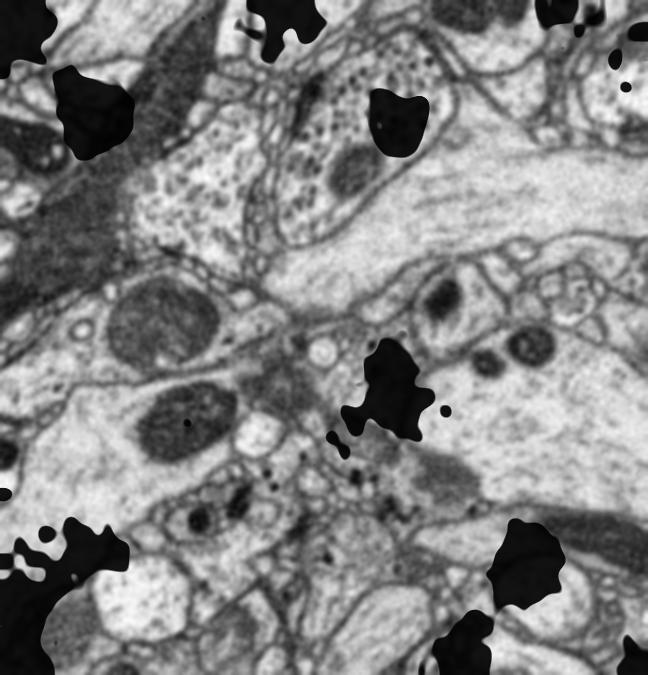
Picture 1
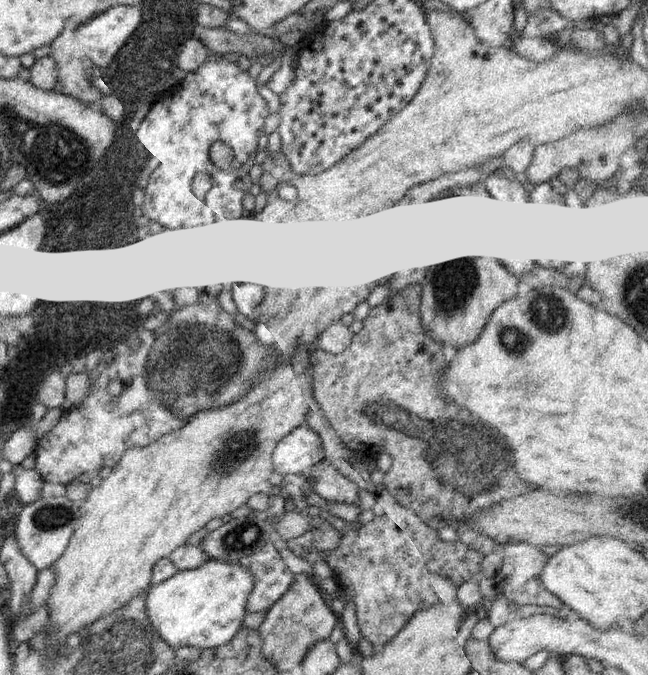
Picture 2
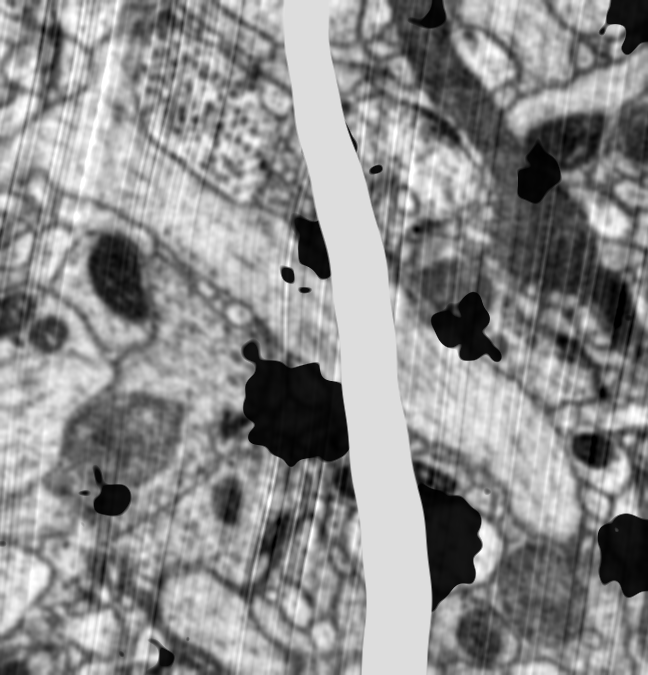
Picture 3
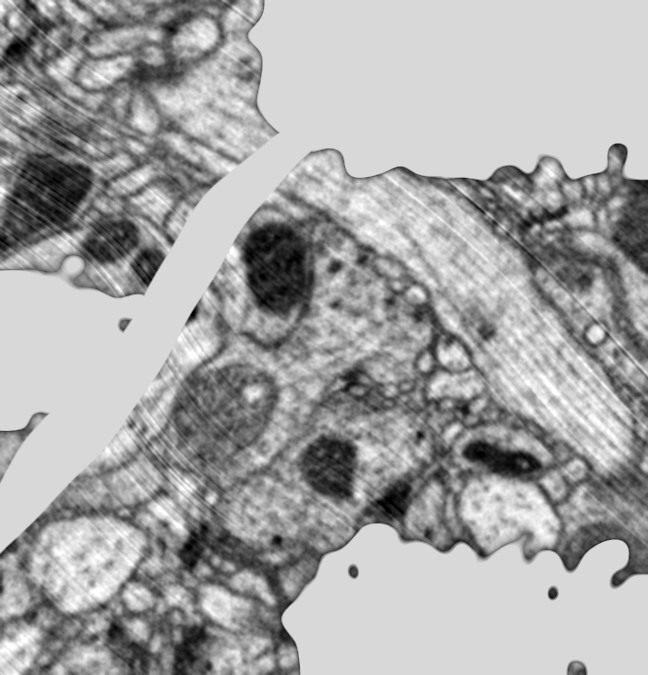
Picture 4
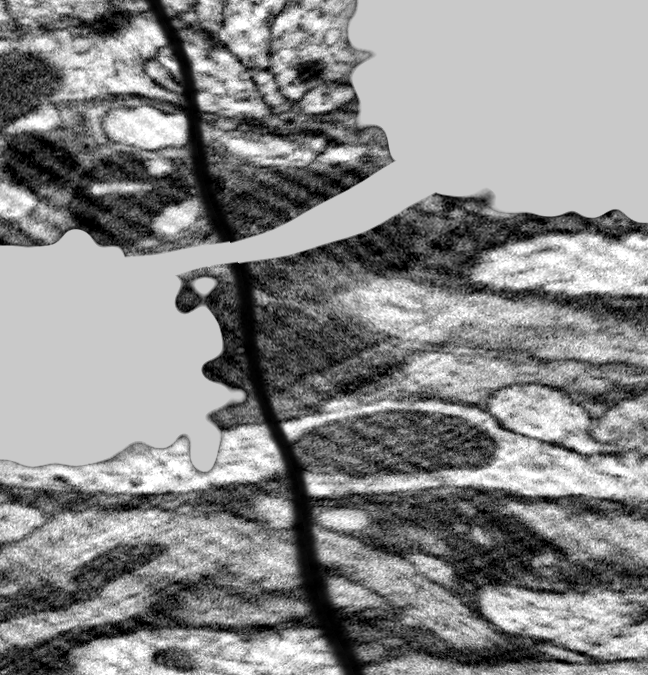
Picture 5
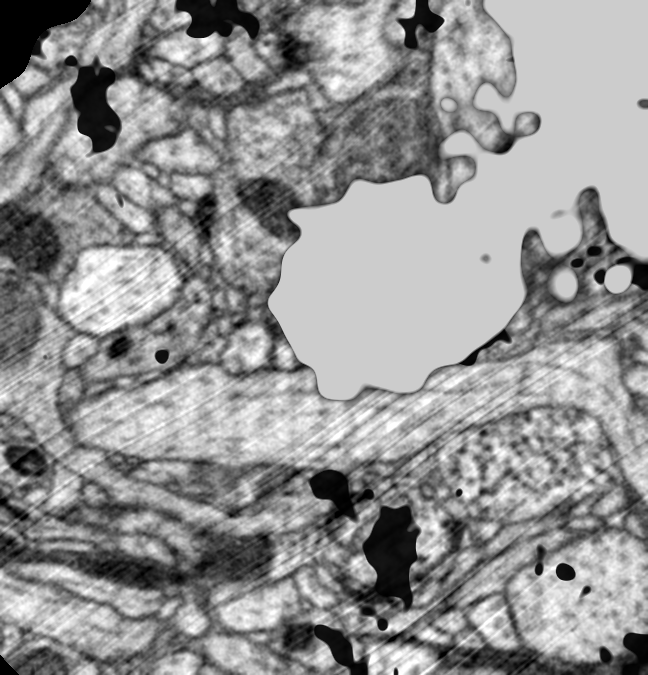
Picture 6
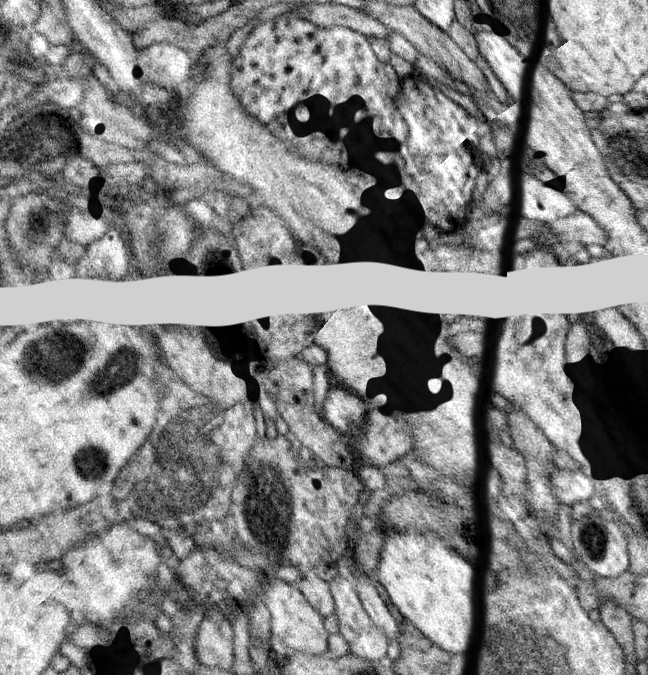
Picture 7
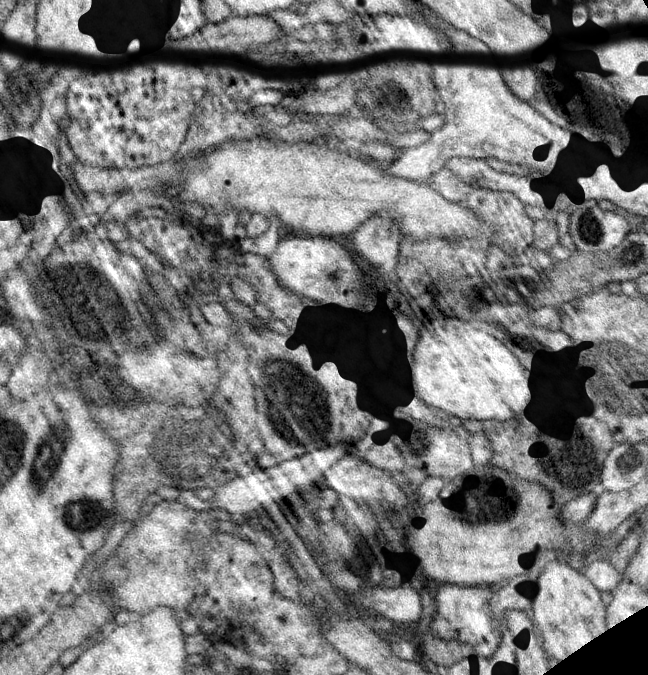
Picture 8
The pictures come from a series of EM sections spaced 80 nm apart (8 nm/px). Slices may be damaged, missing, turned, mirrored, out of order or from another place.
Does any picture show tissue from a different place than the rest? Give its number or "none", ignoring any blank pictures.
5

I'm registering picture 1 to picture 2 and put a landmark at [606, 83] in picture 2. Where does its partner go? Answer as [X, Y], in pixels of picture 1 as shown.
[630, 188]

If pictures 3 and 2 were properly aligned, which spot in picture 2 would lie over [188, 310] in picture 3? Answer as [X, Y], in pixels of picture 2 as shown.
[381, 332]

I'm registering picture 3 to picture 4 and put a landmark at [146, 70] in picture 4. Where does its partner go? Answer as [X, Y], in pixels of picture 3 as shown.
[42, 119]

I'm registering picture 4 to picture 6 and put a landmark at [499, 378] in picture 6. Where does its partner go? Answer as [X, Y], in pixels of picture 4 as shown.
[335, 187]

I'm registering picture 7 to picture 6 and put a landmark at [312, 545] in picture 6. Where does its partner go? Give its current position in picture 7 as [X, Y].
[493, 219]

